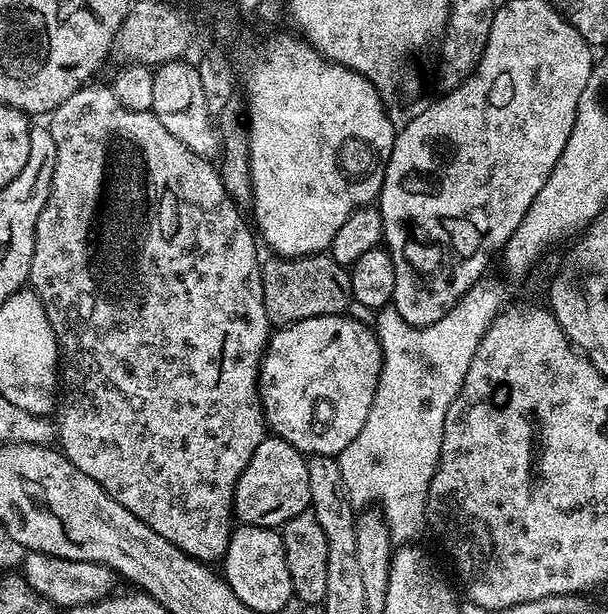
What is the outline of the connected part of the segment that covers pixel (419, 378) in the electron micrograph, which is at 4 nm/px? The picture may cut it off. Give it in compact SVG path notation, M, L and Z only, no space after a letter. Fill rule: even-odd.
M482 278L475 282L435 324L409 326L401 319L394 305L384 306L374 315L373 329L382 348L383 360L380 363L373 404L369 408L365 428L361 428L349 448L337 455L337 461L341 468L343 493L348 503L356 508L374 504L382 510L389 536L396 547L414 543L419 540L415 538L421 537L423 530L425 534L428 529L427 497L435 469L439 466L441 440L449 404L453 404L457 392L463 387L465 374L477 346L503 308L501 286L489 279Z

